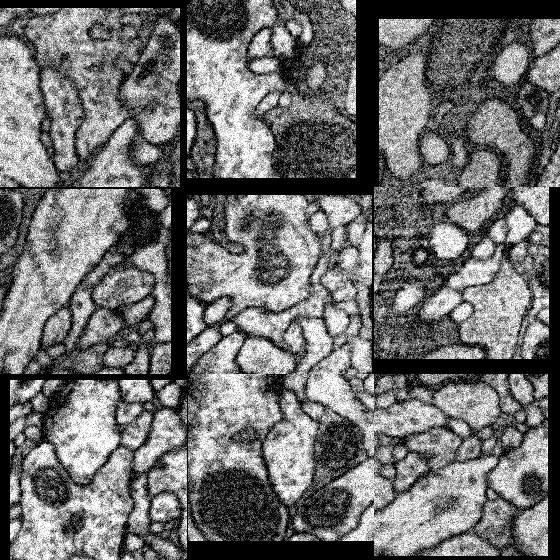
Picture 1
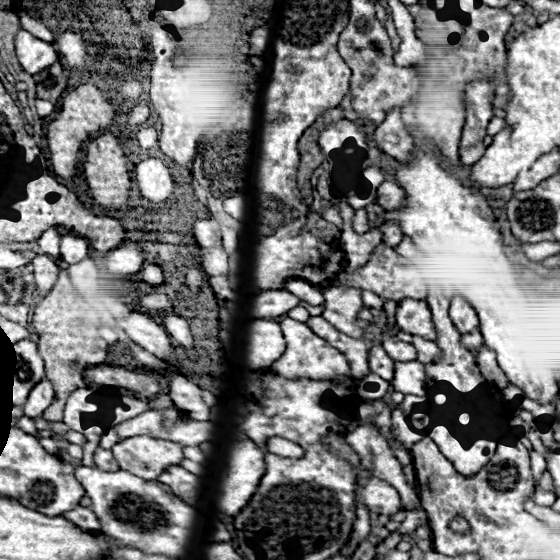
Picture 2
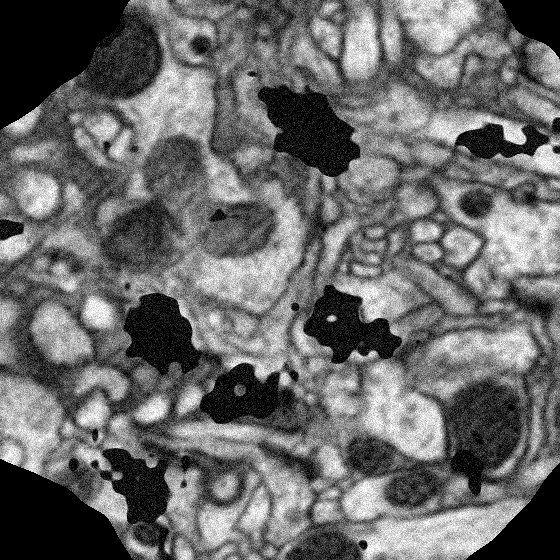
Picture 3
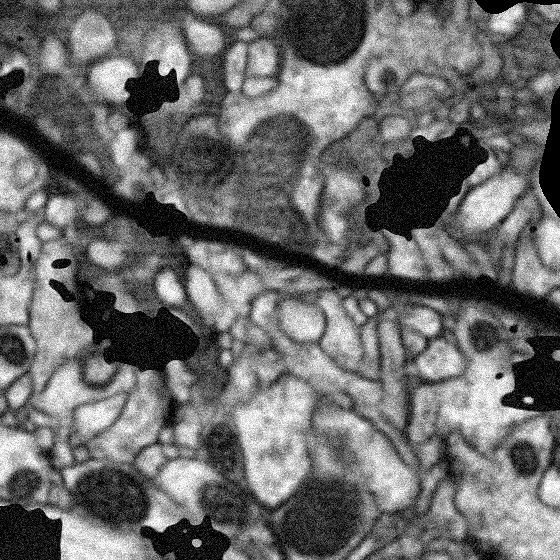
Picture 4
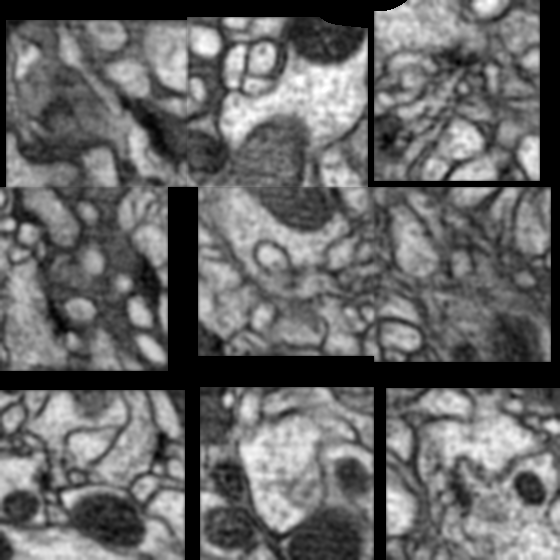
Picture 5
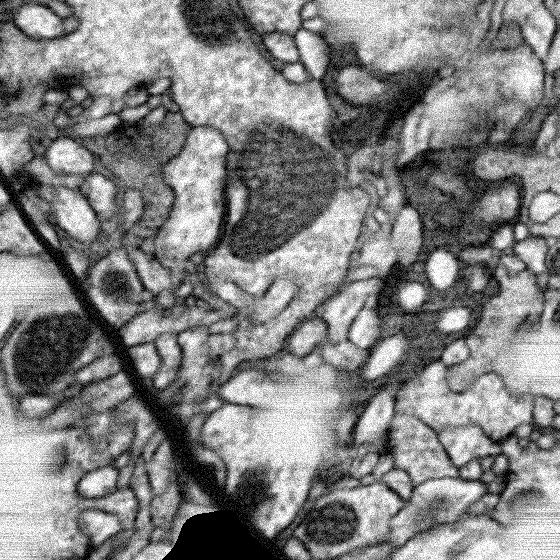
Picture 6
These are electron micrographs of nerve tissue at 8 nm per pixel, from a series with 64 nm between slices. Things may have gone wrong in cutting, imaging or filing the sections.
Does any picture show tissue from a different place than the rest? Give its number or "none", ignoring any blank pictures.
none

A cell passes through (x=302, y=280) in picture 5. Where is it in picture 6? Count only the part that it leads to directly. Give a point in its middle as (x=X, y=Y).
(x=144, y=330)

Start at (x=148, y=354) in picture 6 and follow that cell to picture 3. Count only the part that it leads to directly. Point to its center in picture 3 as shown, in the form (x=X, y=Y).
(x=424, y=230)

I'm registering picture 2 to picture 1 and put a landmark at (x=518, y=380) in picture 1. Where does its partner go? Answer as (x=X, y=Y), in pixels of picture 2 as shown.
(x=43, y=387)

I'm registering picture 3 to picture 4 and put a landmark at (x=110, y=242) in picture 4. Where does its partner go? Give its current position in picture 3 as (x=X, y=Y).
(x=146, y=401)

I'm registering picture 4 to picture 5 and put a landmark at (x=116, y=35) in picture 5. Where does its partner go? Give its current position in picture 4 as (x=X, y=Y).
(x=103, y=35)

